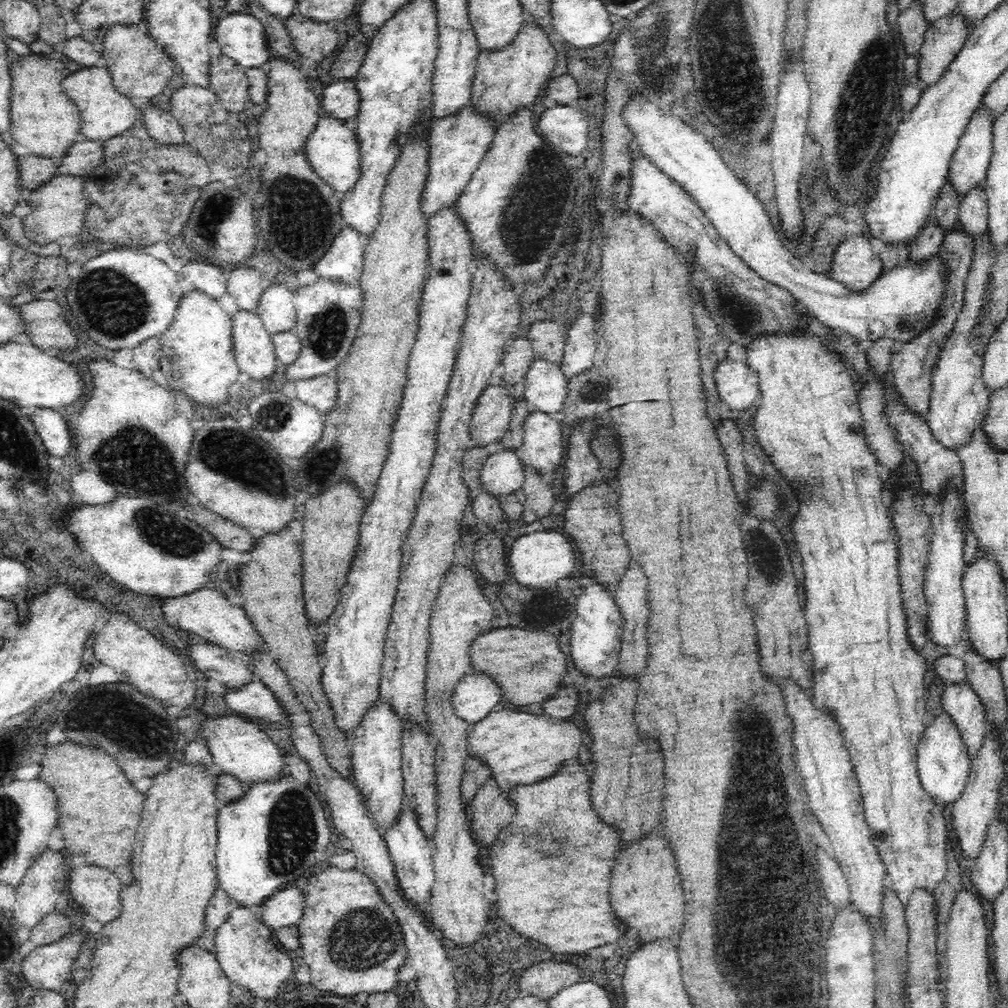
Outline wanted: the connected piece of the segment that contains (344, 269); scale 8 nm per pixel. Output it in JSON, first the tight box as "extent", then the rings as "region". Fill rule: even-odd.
{"extent":[314,224,370,283],"region":[[[345,224],[333,240],[324,258],[314,266],[317,278],[338,279],[350,283],[361,277],[370,232],[362,234],[352,224]]]}

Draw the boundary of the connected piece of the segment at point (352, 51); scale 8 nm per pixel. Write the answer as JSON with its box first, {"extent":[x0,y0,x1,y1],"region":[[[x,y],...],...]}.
{"extent":[329,30,371,80],"region":[[[359,30],[357,34],[351,36],[333,61],[329,70],[332,78],[335,80],[355,78],[360,72],[370,43],[371,39]]]}

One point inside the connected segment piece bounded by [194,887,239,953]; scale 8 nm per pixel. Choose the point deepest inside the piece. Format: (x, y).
(217, 912)

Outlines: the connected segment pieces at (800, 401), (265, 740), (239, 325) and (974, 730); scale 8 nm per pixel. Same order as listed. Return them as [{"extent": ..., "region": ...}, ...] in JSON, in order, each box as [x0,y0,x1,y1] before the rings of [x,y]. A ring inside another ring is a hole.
[{"extent":[745,319,948,903],"region":[[[810,319],[810,336],[808,338],[786,338],[786,337],[770,337],[761,338],[756,343],[750,344],[745,348],[747,353],[747,363],[752,370],[756,370],[759,374],[759,385],[761,386],[762,406],[758,408],[758,412],[754,419],[754,432],[764,453],[769,457],[769,460],[774,464],[774,467],[781,473],[783,478],[786,478],[793,485],[798,493],[798,497],[802,499],[799,504],[799,510],[795,514],[795,519],[791,522],[791,531],[798,548],[799,555],[802,556],[802,564],[804,566],[805,579],[803,586],[805,587],[805,619],[808,627],[808,642],[809,648],[812,652],[814,660],[814,676],[812,680],[812,688],[810,695],[813,700],[816,700],[818,705],[828,705],[829,708],[834,708],[833,712],[837,713],[837,723],[841,724],[843,732],[845,732],[846,747],[850,749],[852,755],[852,762],[854,762],[854,771],[856,777],[860,781],[862,790],[862,801],[866,816],[866,823],[871,831],[871,837],[880,853],[881,859],[887,868],[887,874],[890,879],[890,884],[894,887],[894,891],[898,893],[898,899],[907,903],[910,899],[911,893],[918,888],[930,889],[934,892],[937,885],[944,879],[944,874],[947,870],[946,858],[946,838],[948,830],[946,830],[946,818],[942,814],[942,806],[940,806],[930,794],[926,793],[926,789],[922,786],[920,773],[918,773],[918,746],[920,739],[923,737],[923,732],[926,730],[926,724],[922,720],[926,718],[926,702],[924,702],[924,674],[926,674],[926,660],[920,655],[920,650],[914,648],[913,641],[909,638],[909,624],[907,623],[907,616],[905,607],[901,597],[901,580],[899,579],[899,557],[898,544],[894,541],[890,533],[890,523],[892,509],[887,503],[887,493],[884,489],[885,482],[880,480],[876,468],[879,462],[876,460],[875,453],[870,452],[869,445],[865,439],[865,432],[863,429],[863,419],[860,411],[859,391],[858,387],[852,382],[852,378],[848,373],[849,370],[846,365],[842,363],[842,359],[838,359],[838,355],[830,354],[827,351],[827,344],[823,341],[831,336],[831,329],[824,327],[818,319]]]},{"extent":[200,714,284,805],"region":[[[239,714],[214,715],[200,725],[200,730],[212,753],[214,767],[221,772],[218,779],[217,800],[227,805],[241,799],[247,787],[256,784],[278,784],[284,778],[284,754],[254,722],[244,722]]]},{"extent":[231,310,276,378],"region":[[[239,310],[231,316],[233,320],[235,360],[242,372],[250,378],[267,378],[276,370],[276,351],[262,320],[252,311]]]},{"extent":[941,681,986,757],"region":[[[950,681],[942,692],[941,707],[957,721],[966,745],[970,746],[970,757],[974,757],[986,734],[986,707],[981,697],[965,681]]]}]

